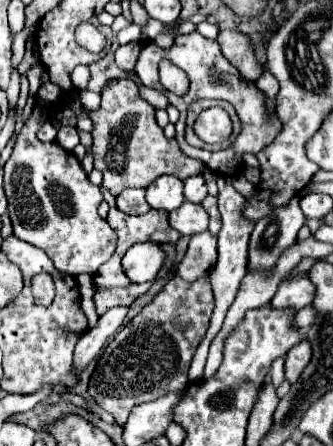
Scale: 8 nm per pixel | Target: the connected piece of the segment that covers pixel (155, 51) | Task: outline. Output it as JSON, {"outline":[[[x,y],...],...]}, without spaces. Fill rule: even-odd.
{"outline":[[[198,32],[178,34],[174,44],[170,48],[166,48],[166,50],[156,46],[154,42],[144,42],[142,50],[140,50],[140,56],[138,56],[138,62],[136,62],[136,68],[134,68],[134,72],[138,74],[142,84],[152,86],[152,88],[158,90],[158,62],[162,58],[166,58],[172,64],[176,64],[178,68],[182,68],[186,72],[188,80],[190,80],[190,88],[188,88],[188,92],[184,96],[168,96],[170,104],[174,104],[180,110],[180,120],[176,122],[176,140],[180,144],[180,150],[186,156],[204,162],[204,166],[208,166],[210,170],[214,170],[218,174],[224,174],[224,176],[240,174],[242,168],[244,168],[242,154],[244,152],[258,154],[264,146],[268,146],[278,136],[278,132],[282,128],[280,122],[270,122],[270,114],[266,110],[266,96],[256,88],[254,82],[244,80],[240,76],[240,72],[222,56],[222,50],[220,50],[218,42],[208,40],[202,34],[198,34]],[[200,98],[220,98],[220,100],[226,100],[226,102],[230,102],[234,106],[234,110],[236,110],[236,114],[240,118],[240,124],[242,124],[242,131],[230,148],[212,152],[200,148],[192,148],[186,140],[182,140],[184,126],[186,126],[186,108],[188,108],[188,104],[192,104],[194,100],[200,100]]]}

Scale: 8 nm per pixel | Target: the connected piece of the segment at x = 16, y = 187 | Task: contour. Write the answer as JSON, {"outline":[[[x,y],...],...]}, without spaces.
{"outline":[[[38,104],[32,114],[28,116],[26,124],[22,126],[12,156],[4,166],[4,192],[8,196],[8,216],[14,226],[14,236],[42,248],[48,258],[52,260],[54,268],[78,276],[78,274],[94,274],[116,250],[116,232],[108,226],[106,220],[98,216],[98,206],[102,202],[102,190],[100,186],[94,186],[88,180],[88,174],[84,172],[80,160],[70,152],[66,152],[60,144],[44,144],[36,138],[36,132],[40,126],[48,120],[48,108],[44,104]]]}

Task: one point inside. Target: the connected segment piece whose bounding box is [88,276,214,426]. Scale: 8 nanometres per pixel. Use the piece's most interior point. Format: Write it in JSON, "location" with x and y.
{"location":[146,361]}

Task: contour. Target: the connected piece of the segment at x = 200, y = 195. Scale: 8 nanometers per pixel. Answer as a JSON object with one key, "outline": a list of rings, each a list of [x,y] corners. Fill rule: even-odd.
{"outline":[[[190,176],[190,178],[186,178],[184,180],[184,196],[186,196],[188,202],[200,204],[208,196],[204,178],[202,176]]]}

